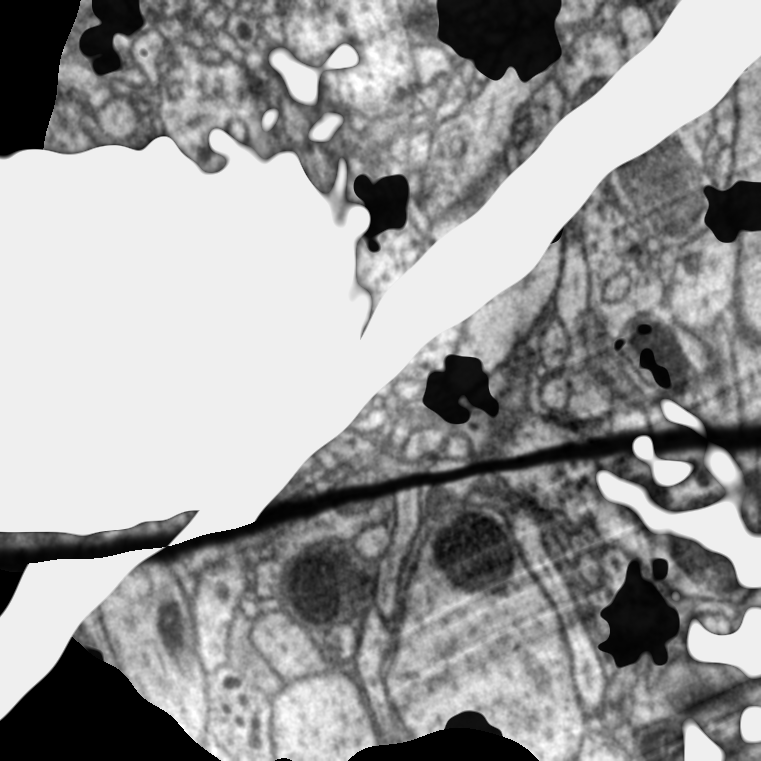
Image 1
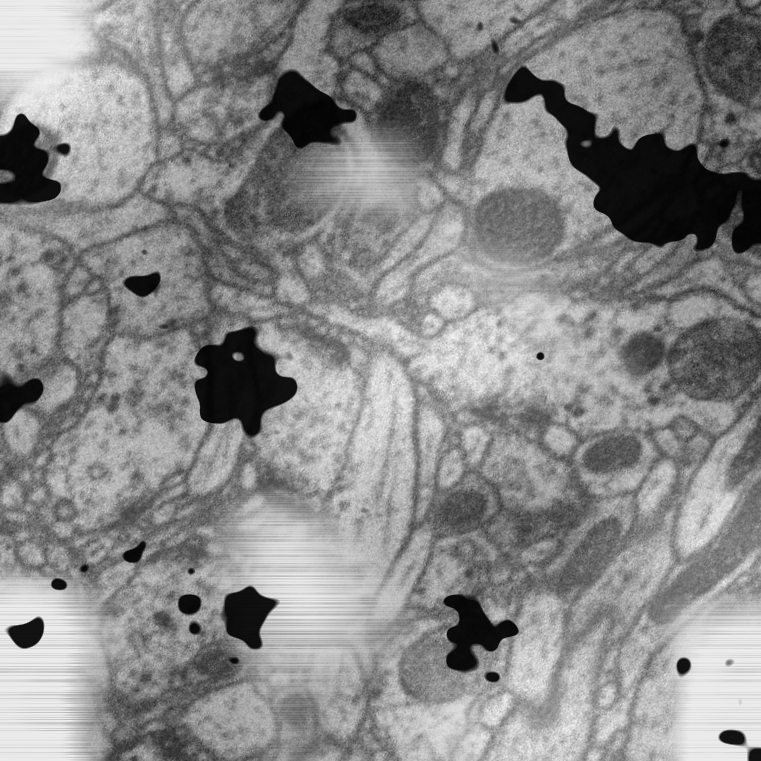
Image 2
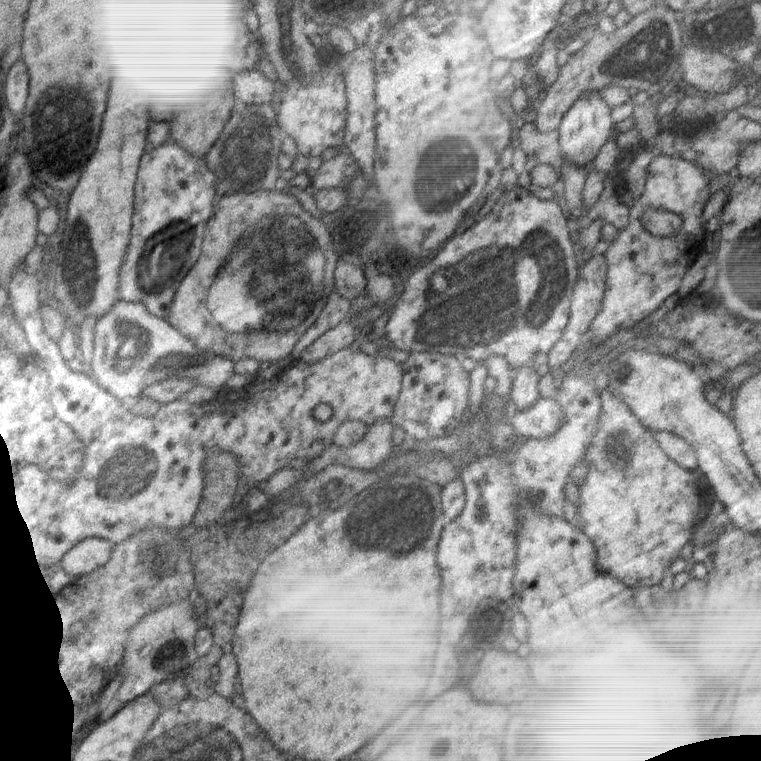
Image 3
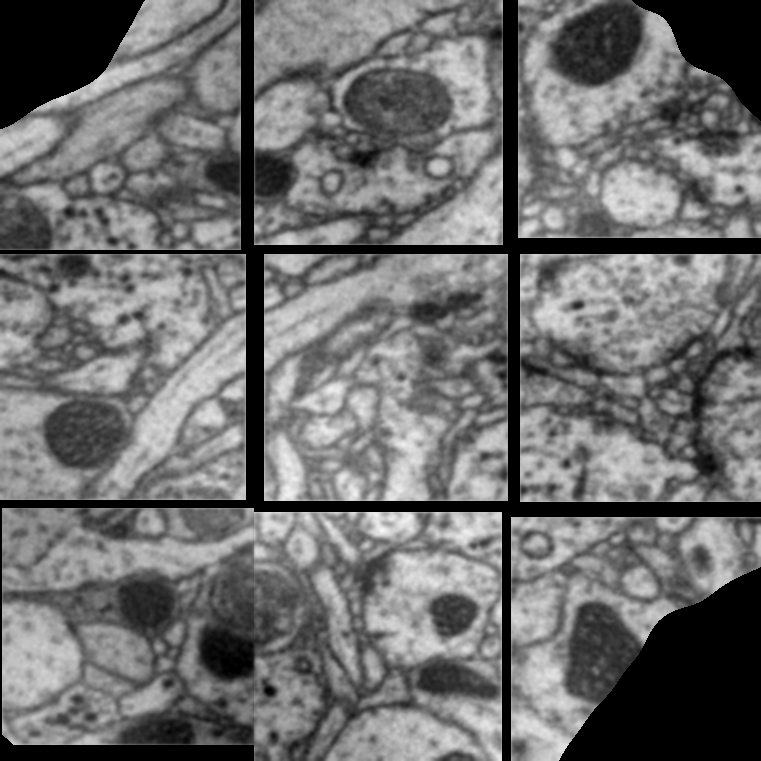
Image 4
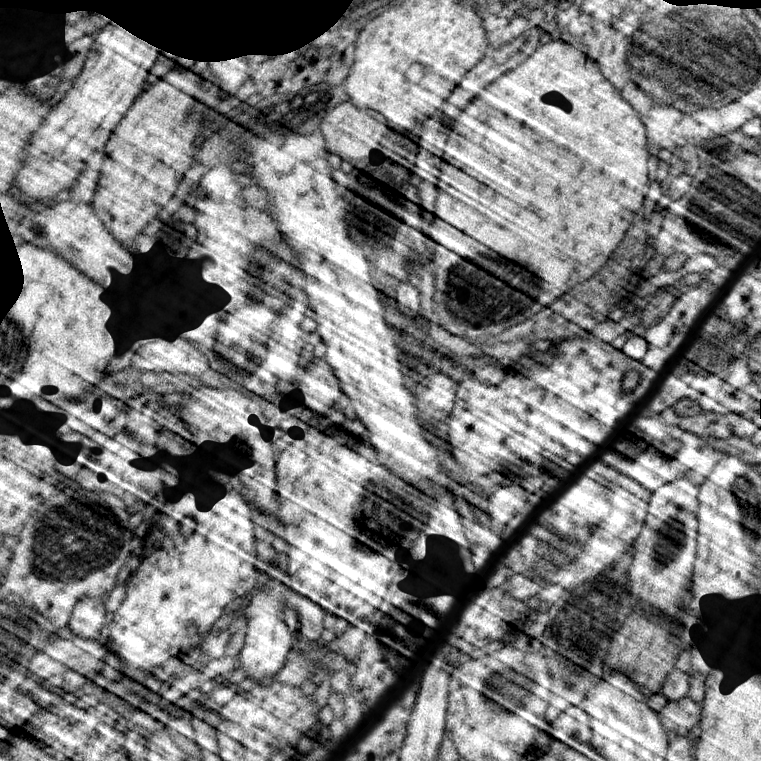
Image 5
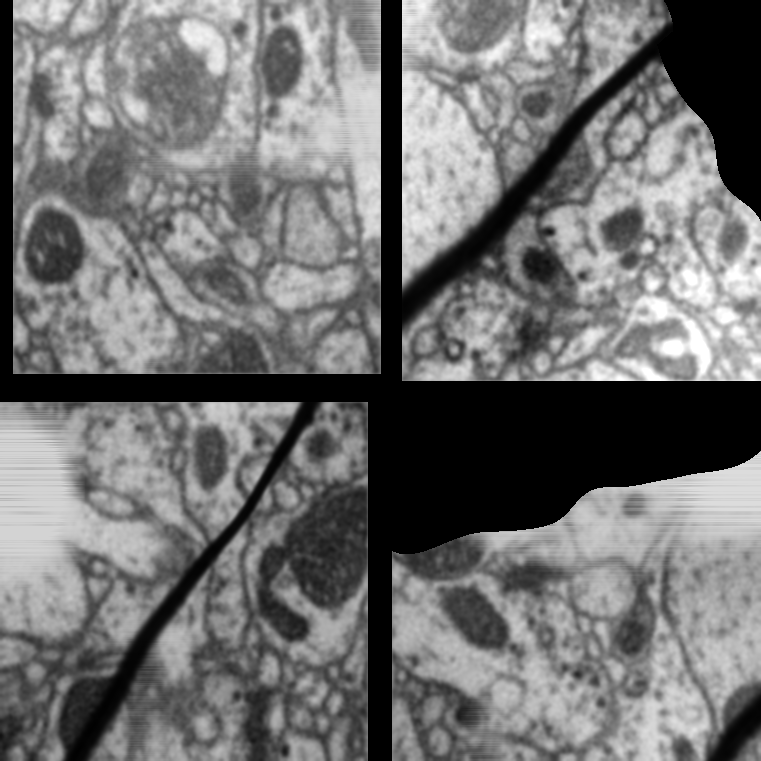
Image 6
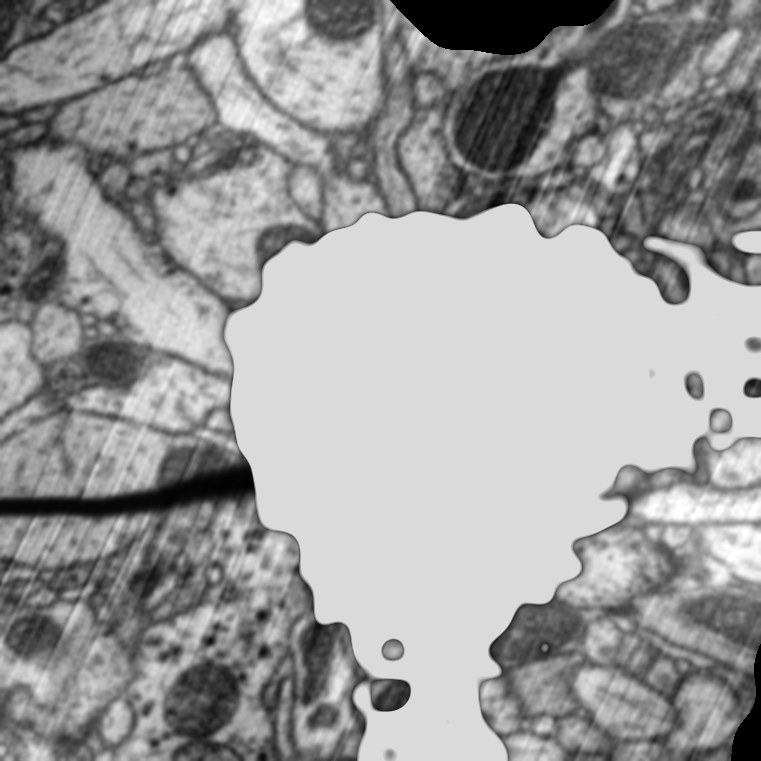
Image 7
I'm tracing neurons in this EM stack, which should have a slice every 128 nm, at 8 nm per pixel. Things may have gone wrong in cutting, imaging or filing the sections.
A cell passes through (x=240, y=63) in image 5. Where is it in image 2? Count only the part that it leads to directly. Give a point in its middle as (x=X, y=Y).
(x=292, y=175)

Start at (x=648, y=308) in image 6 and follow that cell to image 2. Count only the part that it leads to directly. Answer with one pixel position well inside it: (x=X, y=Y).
(x=613, y=462)

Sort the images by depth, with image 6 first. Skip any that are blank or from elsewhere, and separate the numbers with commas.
6, 3, 7, 5, 2, 1, 4

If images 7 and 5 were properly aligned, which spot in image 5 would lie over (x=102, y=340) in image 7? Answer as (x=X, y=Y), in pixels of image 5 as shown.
(x=355, y=179)

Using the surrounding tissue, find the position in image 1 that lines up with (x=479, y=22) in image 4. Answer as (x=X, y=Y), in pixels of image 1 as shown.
(x=649, y=13)

